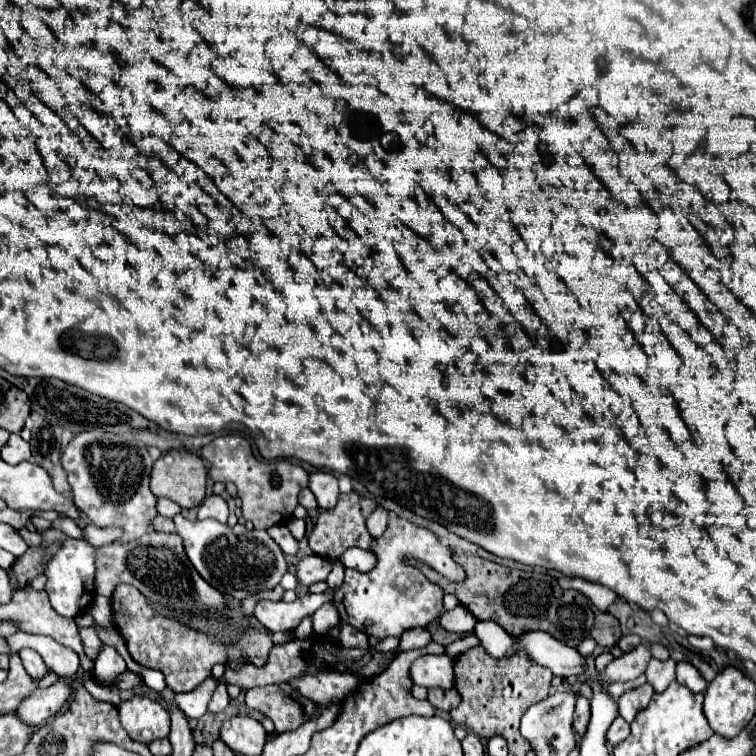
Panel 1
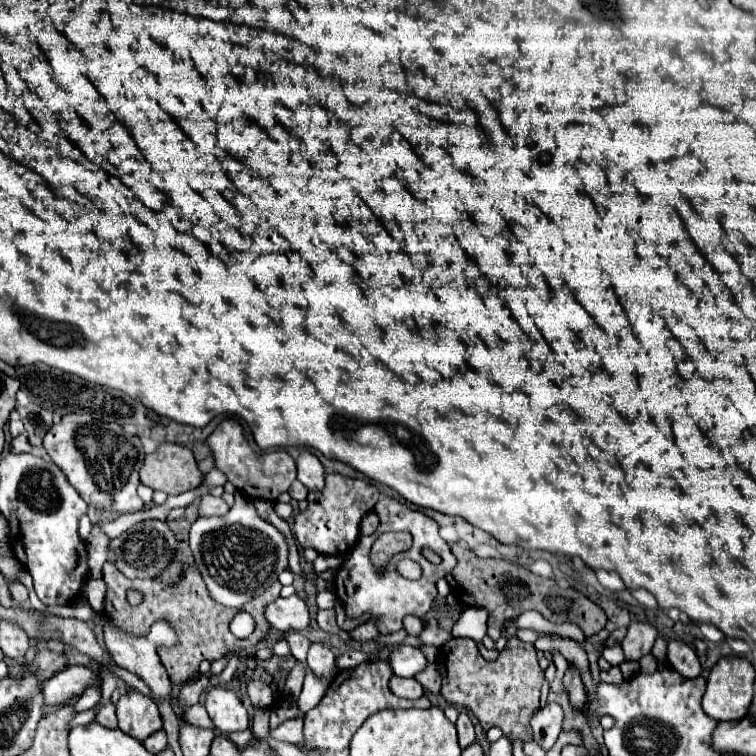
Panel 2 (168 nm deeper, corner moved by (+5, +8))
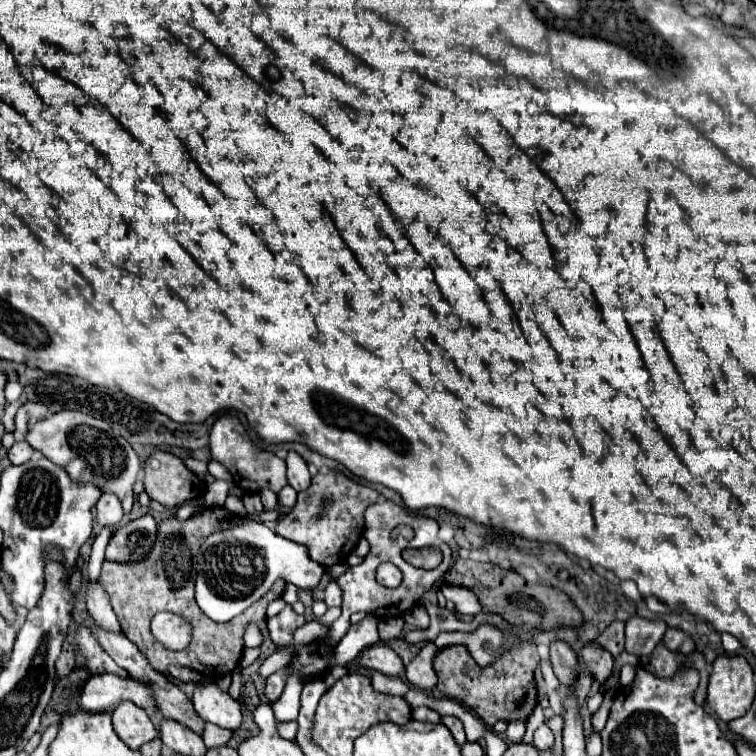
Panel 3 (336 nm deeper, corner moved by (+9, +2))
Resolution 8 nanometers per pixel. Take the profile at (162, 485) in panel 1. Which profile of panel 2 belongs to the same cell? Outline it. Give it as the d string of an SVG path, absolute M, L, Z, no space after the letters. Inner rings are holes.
M167 442L161 444L155 454L145 456L141 482L165 494L183 494L203 484L203 472L197 468L189 448Z

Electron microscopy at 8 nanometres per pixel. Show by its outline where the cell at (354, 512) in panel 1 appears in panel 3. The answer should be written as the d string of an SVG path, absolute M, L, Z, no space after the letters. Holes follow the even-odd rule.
M329 470L327 474L313 476L311 486L305 492L299 492L297 504L277 522L275 532L291 542L307 546L309 556L321 566L333 566L343 562L345 556L357 546L363 534L363 512L369 504L375 504L377 498L377 490L357 484L341 472ZM321 510L325 516L319 516Z

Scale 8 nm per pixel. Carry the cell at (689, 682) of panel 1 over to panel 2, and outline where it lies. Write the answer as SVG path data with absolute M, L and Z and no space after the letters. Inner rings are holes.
M681 640L667 642L667 660L671 668L685 678L697 678L701 674L701 664L697 654Z

